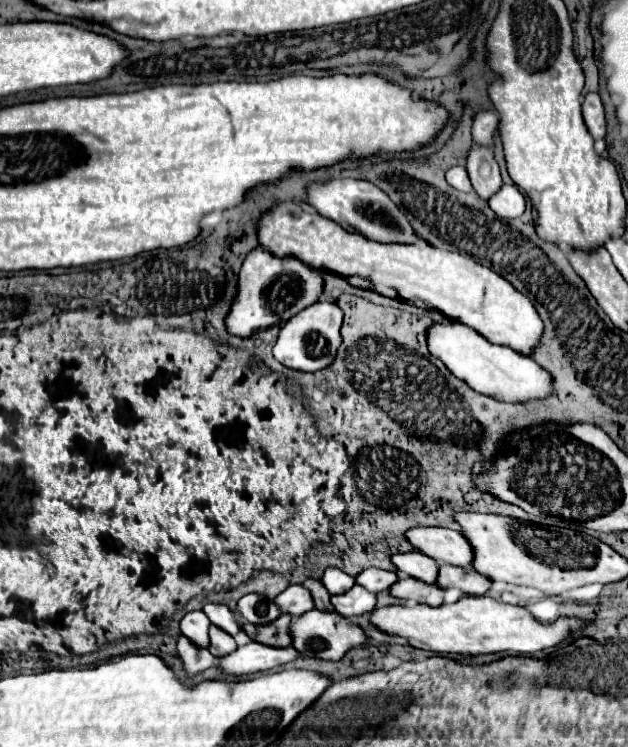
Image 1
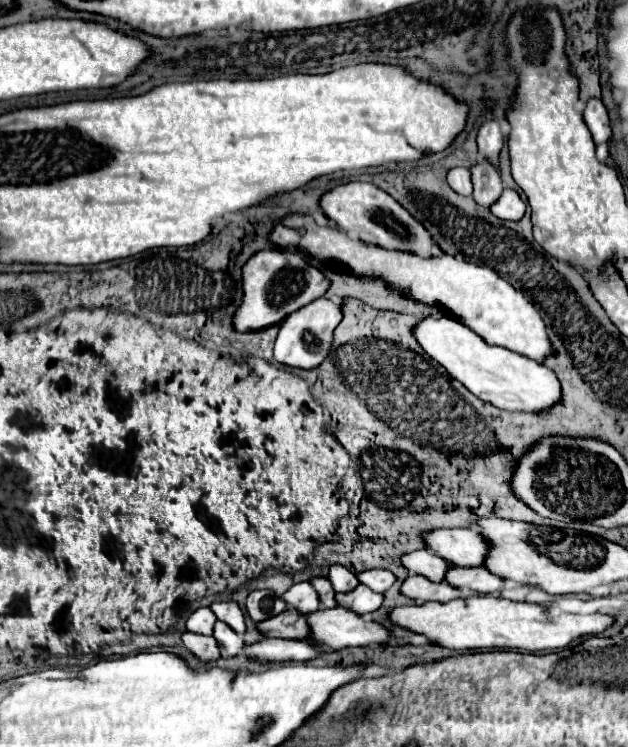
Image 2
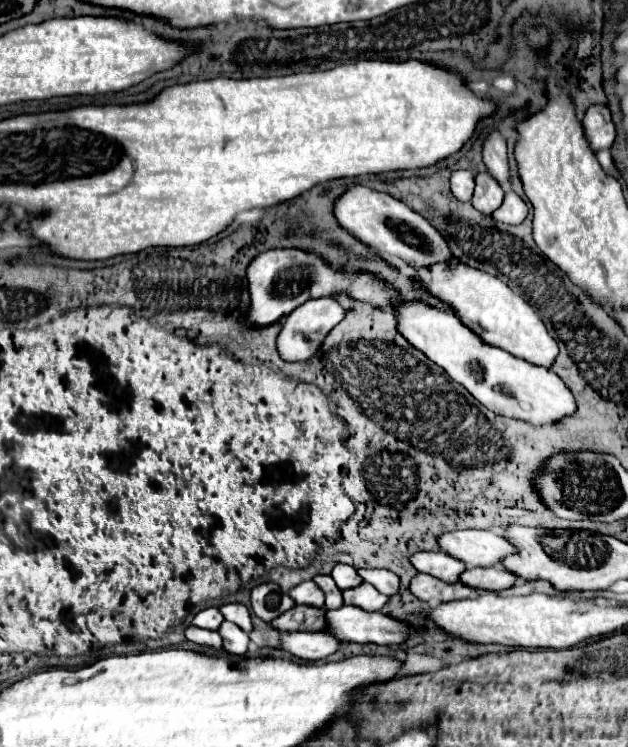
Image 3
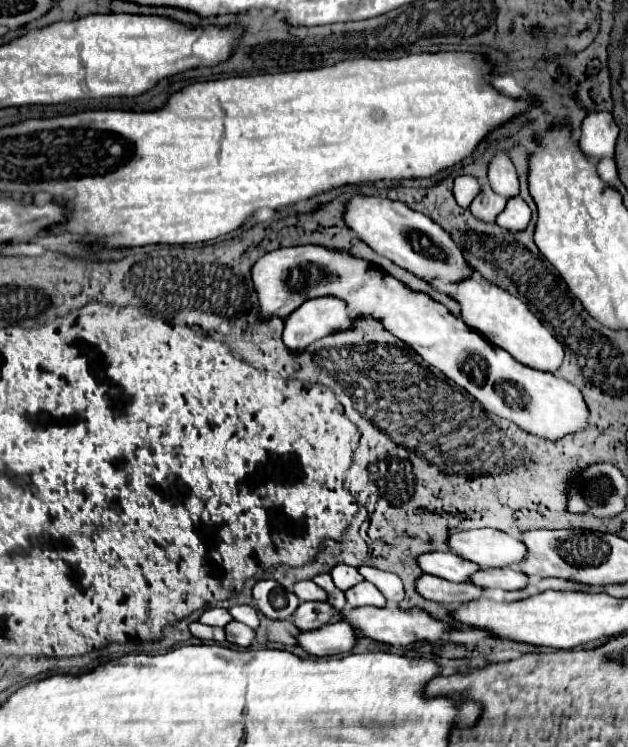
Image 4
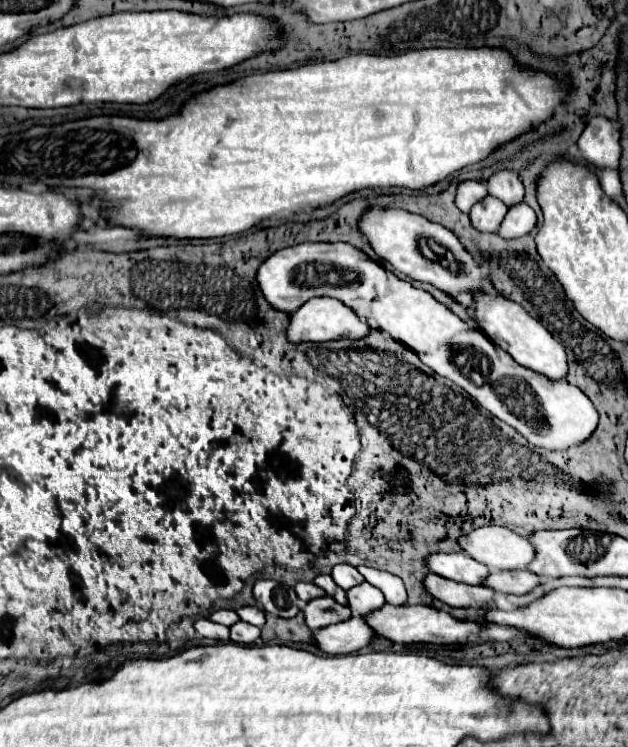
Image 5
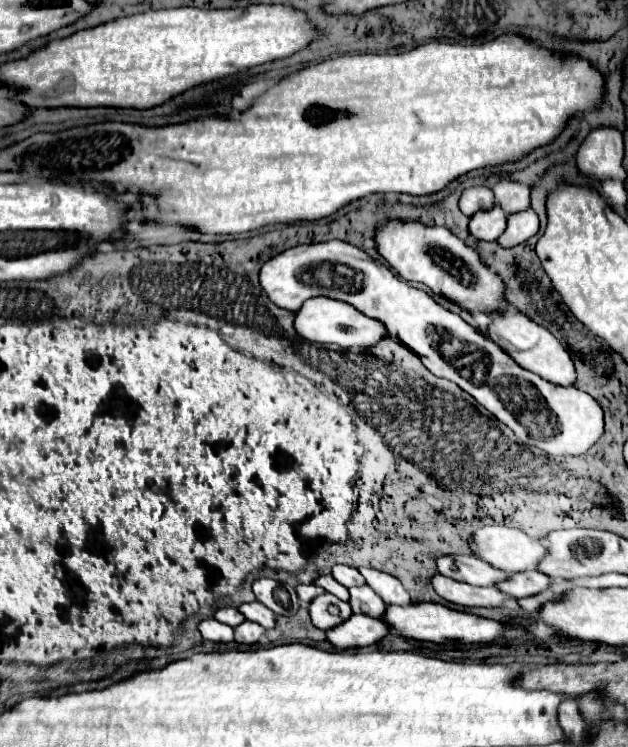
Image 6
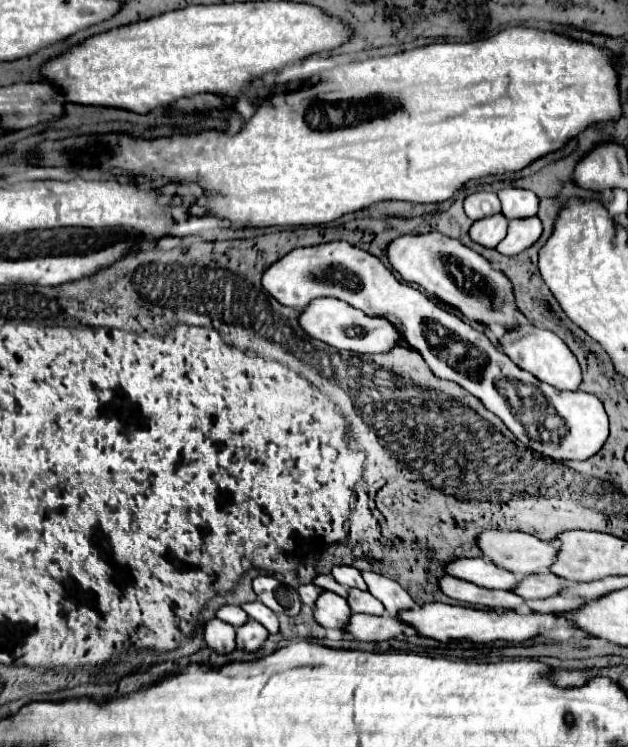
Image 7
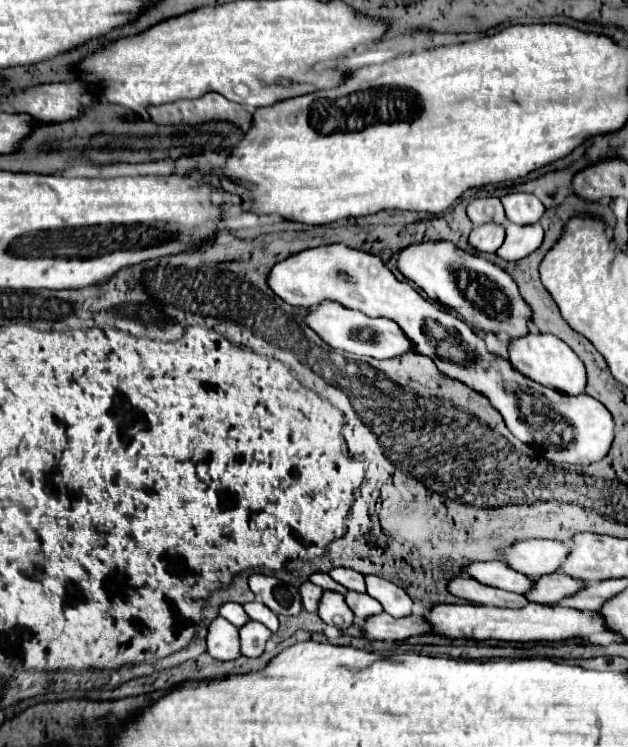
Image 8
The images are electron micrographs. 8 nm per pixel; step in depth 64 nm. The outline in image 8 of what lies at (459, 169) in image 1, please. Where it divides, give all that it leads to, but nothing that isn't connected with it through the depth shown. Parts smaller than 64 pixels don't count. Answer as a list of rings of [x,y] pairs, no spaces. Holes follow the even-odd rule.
[[[488,196],[488,198],[474,198],[468,208],[468,218],[472,220],[474,226],[480,226],[480,224],[486,224],[486,222],[498,222],[498,224],[504,224],[506,222],[506,216],[504,216],[504,208],[502,208],[502,202],[494,196]]]

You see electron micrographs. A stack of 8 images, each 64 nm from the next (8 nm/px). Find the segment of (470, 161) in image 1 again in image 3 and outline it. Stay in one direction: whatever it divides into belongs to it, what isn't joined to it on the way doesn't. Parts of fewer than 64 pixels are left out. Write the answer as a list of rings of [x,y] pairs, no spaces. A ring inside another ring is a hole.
[[[478,172],[474,180],[476,180],[476,190],[472,196],[474,208],[480,212],[488,212],[488,214],[494,212],[504,198],[504,190],[500,188],[498,180],[494,180],[490,172]]]

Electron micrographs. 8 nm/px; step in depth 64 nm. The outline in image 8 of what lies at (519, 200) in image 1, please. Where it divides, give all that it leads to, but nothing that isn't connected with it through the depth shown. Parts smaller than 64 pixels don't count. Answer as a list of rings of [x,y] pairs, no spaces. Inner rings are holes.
[[[508,224],[506,226],[506,240],[498,248],[498,256],[504,260],[520,260],[534,252],[542,244],[542,226],[536,224]]]

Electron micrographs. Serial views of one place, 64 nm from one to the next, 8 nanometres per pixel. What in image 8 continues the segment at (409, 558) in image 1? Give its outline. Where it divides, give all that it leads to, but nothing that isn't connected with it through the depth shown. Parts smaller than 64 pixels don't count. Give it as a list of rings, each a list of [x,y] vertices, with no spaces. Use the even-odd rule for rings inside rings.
[[[500,560],[472,562],[462,568],[462,574],[478,580],[480,584],[494,586],[494,588],[508,590],[508,592],[518,592],[518,594],[524,594],[532,584],[532,580],[528,576],[520,576],[518,572],[514,572]]]

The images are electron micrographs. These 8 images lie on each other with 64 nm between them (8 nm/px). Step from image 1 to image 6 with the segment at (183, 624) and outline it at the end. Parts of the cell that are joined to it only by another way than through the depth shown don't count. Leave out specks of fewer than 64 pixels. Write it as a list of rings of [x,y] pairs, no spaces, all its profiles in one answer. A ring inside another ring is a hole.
[[[220,608],[216,614],[214,614],[214,618],[218,620],[218,622],[222,622],[222,624],[228,624],[228,626],[238,626],[240,622],[244,622],[244,616],[240,616],[240,612],[236,610],[236,608]]]

